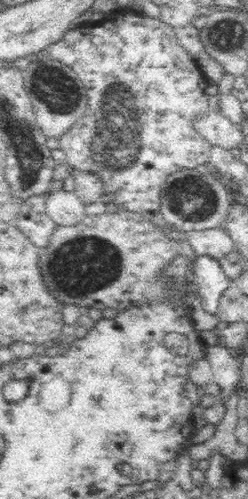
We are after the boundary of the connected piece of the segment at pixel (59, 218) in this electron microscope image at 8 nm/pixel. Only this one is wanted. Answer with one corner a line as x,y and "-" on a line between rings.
56,190
45,194
46,214
58,225
78,225
86,215
84,204
76,192

